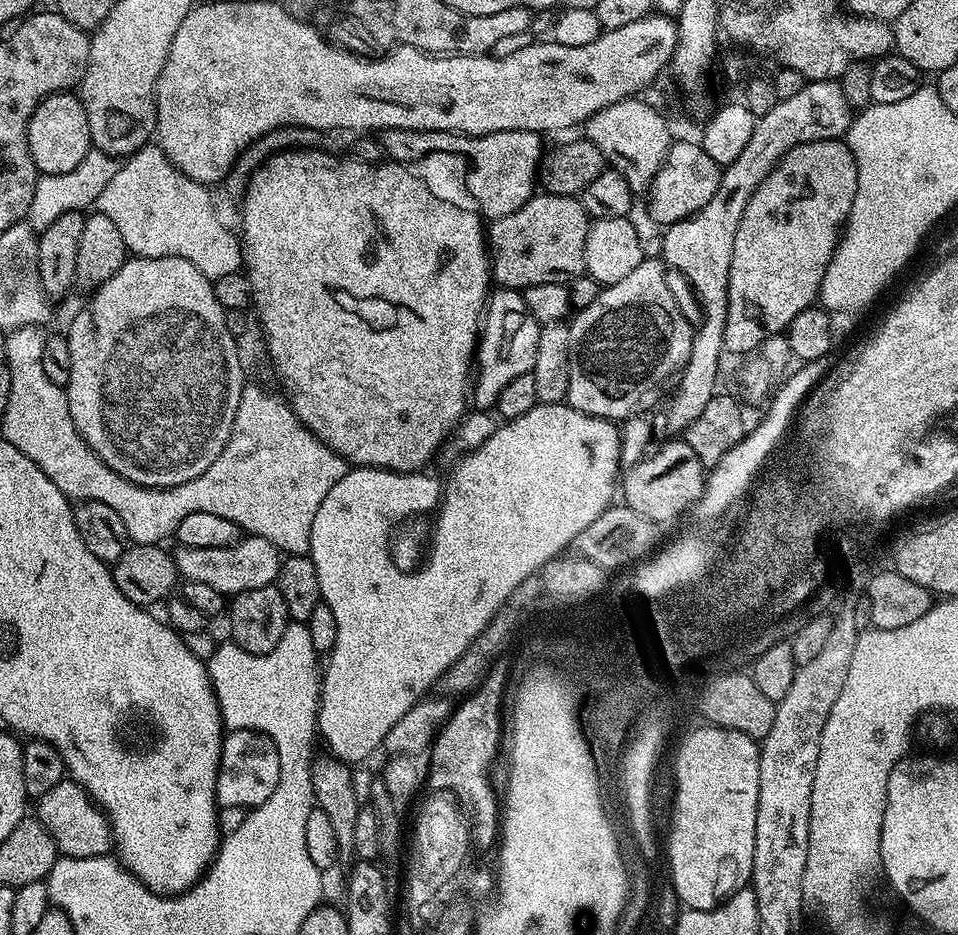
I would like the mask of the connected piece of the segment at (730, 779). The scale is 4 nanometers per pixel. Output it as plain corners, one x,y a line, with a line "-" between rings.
703,727
694,729
676,752
676,797
672,800
668,846
666,842
666,868
676,897
685,909
710,910
723,904
752,879
760,749
757,741
738,730

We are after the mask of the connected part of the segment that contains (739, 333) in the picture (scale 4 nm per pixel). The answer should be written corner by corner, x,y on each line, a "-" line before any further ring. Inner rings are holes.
843,139
839,140
815,140
814,142
806,142
805,144
799,144
794,146
791,150
785,154
784,157
777,164
775,170
773,170
767,178
762,182
762,186
758,186
758,190
754,190
754,194
750,198
750,202
746,206
744,213
742,214
742,220
738,222
738,232
734,234
734,248
732,250
732,257
730,258
730,278
728,279
728,309
726,310
726,330
724,331
724,350
725,353
740,356
743,352
755,353
759,349
760,345
764,344
772,336
781,335
787,329
790,322
794,322
794,318
798,318
798,314
802,314
802,310
813,307
817,303
818,297
821,295
820,284
824,280
824,275
828,273
828,263
832,257
833,252
836,251
836,245
842,235
842,229
848,219
850,210
852,209
852,203
856,197
856,191
858,190
858,170
856,169
856,159
852,156
852,152
848,149
847,143

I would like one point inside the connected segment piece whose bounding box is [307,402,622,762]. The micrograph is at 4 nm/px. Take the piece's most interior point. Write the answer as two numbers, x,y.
413,577

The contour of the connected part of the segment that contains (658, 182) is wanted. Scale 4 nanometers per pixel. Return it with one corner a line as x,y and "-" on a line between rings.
677,139
669,146
658,174
646,189
646,196
649,196
648,212
652,215
653,222
660,224
659,226
667,226
700,212
702,206
706,206
706,202
714,198
721,171
721,166
706,154
699,143
691,144
688,140

